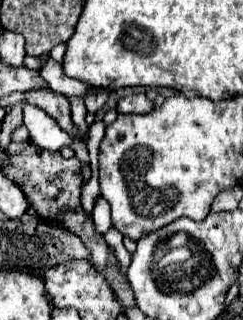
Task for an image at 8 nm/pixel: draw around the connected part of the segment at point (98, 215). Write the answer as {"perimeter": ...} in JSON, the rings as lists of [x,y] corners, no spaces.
{"perimeter":[[[103,197],[97,199],[95,203],[95,209],[93,209],[93,225],[95,225],[95,233],[105,233],[109,227],[111,227],[111,213],[109,213],[109,207],[105,203]]]}

